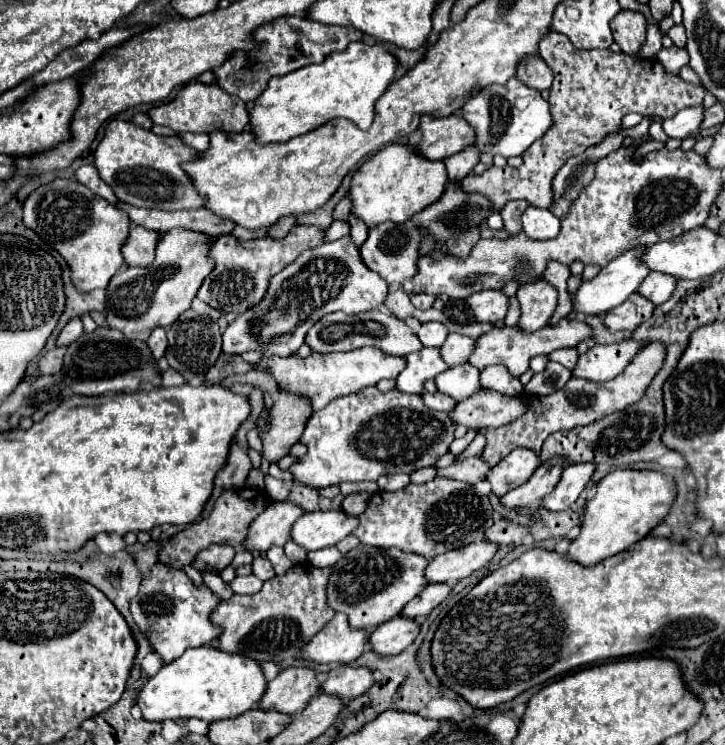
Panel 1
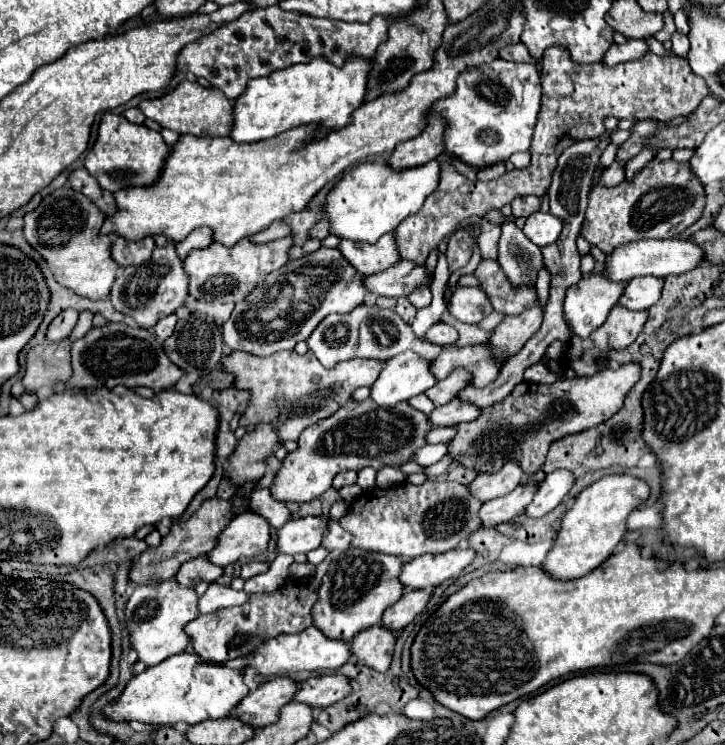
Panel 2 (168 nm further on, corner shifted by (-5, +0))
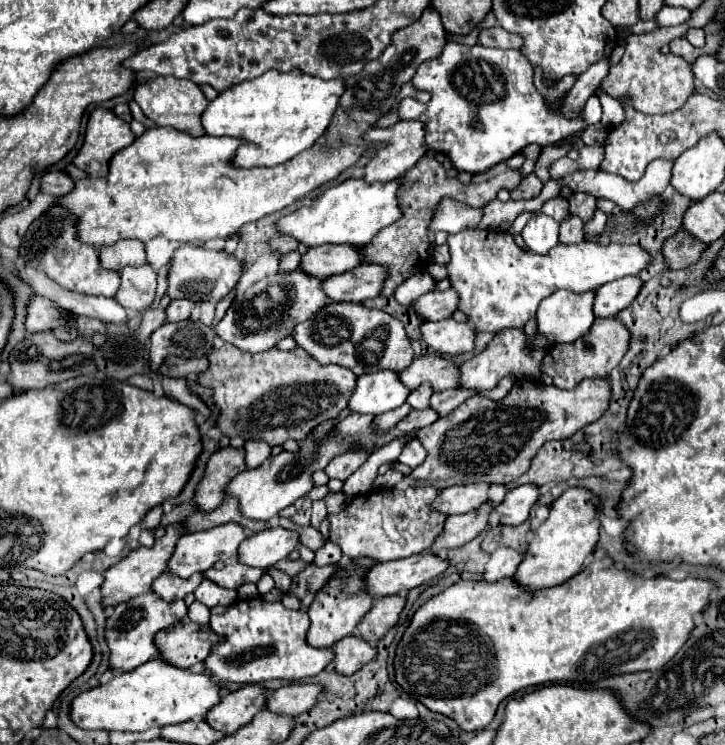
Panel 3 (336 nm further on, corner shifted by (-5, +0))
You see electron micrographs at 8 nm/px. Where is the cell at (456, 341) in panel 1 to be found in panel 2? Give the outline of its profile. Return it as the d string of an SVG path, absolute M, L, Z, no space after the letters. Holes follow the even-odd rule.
M360 304L348 314L330 314L326 316L318 328L312 332L308 338L308 346L314 352L314 356L322 362L322 366L332 368L338 362L362 356L362 358L380 358L380 360L390 360L396 354L402 354L406 350L412 350L426 360L438 358L438 354L444 350L444 346L432 344L428 340L418 338L412 328L392 310L384 310L378 306L366 306Z

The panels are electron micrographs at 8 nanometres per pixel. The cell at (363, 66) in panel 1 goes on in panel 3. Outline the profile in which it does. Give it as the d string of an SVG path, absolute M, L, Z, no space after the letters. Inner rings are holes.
M270 70L220 92L206 106L200 122L208 136L232 136L244 142L232 158L234 166L276 166L314 146L326 132L342 90L344 80L322 80L296 70L290 74Z

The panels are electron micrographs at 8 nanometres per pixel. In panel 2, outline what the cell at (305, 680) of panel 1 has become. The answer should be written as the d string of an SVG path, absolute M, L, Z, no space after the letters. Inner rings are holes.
M276 676L250 692L234 708L234 716L246 724L254 724L256 728L274 724L274 720L278 720L278 712L294 700L294 692L298 692L296 680L290 676Z

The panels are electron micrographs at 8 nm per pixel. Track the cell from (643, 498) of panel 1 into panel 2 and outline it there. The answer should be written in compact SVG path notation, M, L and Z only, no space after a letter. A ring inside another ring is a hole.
M612 474L604 476L586 490L582 490L572 508L562 518L562 528L556 540L556 546L550 550L550 556L544 560L542 568L548 574L562 580L582 578L594 568L602 566L614 548L624 542L628 534L628 516L638 510L650 498L650 486L646 480L634 478L630 474Z

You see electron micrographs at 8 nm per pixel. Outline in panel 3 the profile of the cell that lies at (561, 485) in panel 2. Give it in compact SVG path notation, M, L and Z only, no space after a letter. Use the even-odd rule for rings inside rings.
M524 484L508 490L504 500L494 508L500 516L500 524L518 526L528 520L530 508L538 500L538 488L534 484Z

